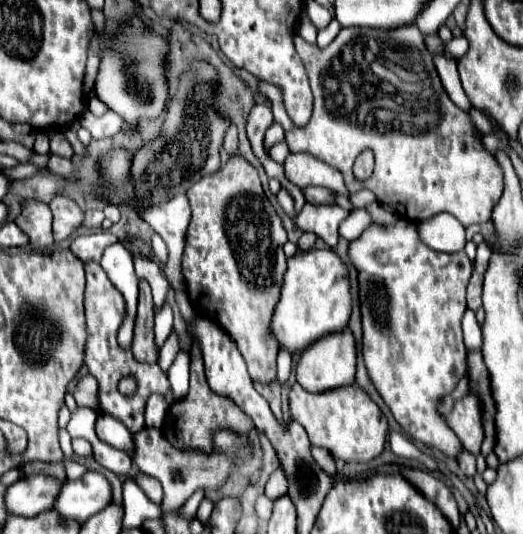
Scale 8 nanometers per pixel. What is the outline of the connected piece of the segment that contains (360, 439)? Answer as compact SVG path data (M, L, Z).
M297 383L289 393L293 419L303 425L311 445L327 449L333 457L343 461L367 463L381 455L387 437L387 419L379 407L357 385L331 389L325 393L305 393Z

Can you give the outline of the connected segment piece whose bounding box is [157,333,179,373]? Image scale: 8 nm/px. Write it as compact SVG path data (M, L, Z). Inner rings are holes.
M171 333L171 337L167 339L167 343L165 343L165 345L161 347L161 351L159 351L159 361L157 361L157 365L161 367L161 371L163 371L163 373L167 373L167 371L169 371L171 363L175 361L177 351L179 351L179 347L177 347L177 335L175 335L175 333Z

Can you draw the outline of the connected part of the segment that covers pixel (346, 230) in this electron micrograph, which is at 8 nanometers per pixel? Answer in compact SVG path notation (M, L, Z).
M357 209L357 211L351 211L351 215L341 223L339 235L345 237L347 241L353 241L361 237L361 233L371 225L373 225L371 215L365 209Z

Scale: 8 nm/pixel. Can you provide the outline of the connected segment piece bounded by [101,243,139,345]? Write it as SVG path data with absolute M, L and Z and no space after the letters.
M115 243L103 251L101 267L105 269L109 281L125 299L125 319L119 329L119 345L131 345L137 315L137 283L139 283L133 269L133 257L121 243Z

